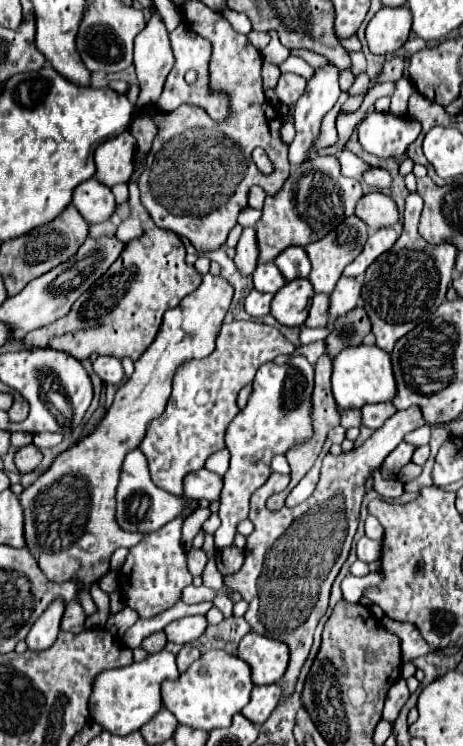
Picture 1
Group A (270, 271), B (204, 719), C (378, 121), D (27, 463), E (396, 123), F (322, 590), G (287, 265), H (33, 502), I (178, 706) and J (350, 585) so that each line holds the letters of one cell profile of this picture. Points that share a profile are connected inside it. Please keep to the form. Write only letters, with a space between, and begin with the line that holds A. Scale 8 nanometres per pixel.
A
B I
C E
D
F
G
H
J

